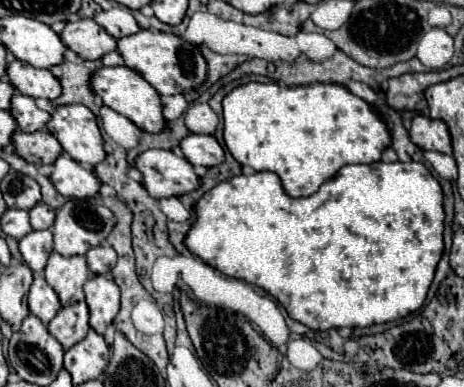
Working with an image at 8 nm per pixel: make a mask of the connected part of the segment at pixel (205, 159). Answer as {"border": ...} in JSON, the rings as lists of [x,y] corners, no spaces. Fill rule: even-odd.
{"border":[[[189,134],[187,138],[181,140],[179,144],[183,156],[195,166],[215,166],[223,162],[223,148],[219,146],[219,142],[213,136],[205,136],[205,134]]]}

